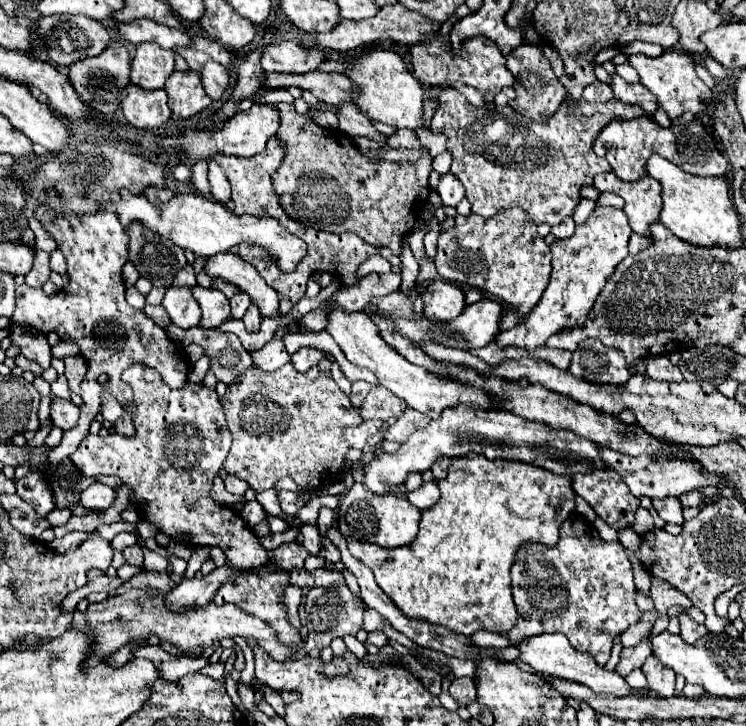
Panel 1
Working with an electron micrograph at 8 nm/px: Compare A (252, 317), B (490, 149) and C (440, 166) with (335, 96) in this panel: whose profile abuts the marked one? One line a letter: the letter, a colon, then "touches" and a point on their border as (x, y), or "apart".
A: apart
B: apart
C: apart

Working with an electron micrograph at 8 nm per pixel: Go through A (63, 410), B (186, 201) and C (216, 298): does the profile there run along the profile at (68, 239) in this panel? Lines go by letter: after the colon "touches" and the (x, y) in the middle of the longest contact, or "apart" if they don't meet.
A: touches (76, 421)
B: touches (115, 215)
C: apart

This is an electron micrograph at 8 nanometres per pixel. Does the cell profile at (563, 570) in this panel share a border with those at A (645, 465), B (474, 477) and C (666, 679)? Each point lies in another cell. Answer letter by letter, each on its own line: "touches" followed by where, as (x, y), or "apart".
A: apart
B: touches (512, 565)
C: apart

